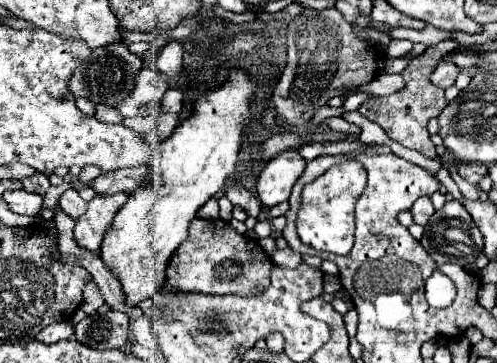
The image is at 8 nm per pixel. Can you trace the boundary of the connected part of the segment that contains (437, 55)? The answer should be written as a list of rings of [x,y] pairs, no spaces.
[[[446,39],[440,43],[430,46],[426,50],[424,56],[418,56],[410,62],[410,66],[402,72],[404,80],[406,80],[406,88],[392,94],[392,96],[378,96],[376,100],[368,100],[360,106],[360,114],[366,116],[368,120],[372,120],[374,124],[378,124],[380,128],[384,128],[384,132],[396,140],[398,144],[410,148],[410,150],[418,150],[420,154],[428,156],[428,158],[434,158],[436,156],[436,150],[434,150],[434,144],[430,140],[430,134],[428,134],[428,120],[438,116],[444,106],[448,104],[446,98],[444,98],[444,90],[442,88],[436,88],[429,80],[430,73],[436,67],[436,64],[442,59],[442,57],[448,51],[455,51],[459,46],[459,43],[455,39]]]

